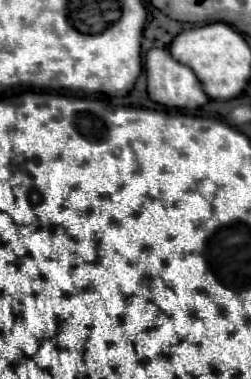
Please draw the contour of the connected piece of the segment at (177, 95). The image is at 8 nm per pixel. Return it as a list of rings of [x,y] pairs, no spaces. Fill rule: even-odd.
[[[152,48],[146,54],[146,76],[148,76],[148,96],[166,106],[196,110],[208,102],[196,74],[174,62],[166,48]]]

